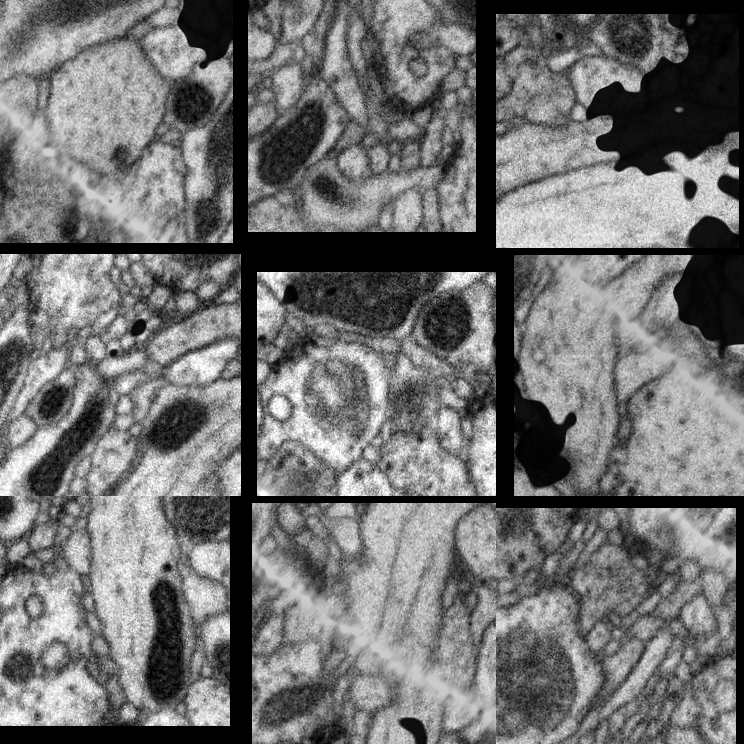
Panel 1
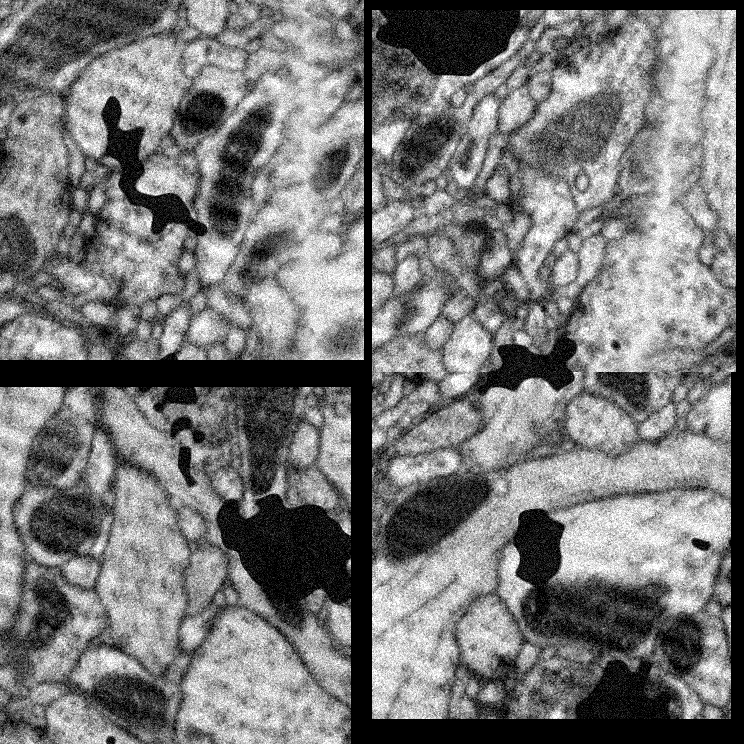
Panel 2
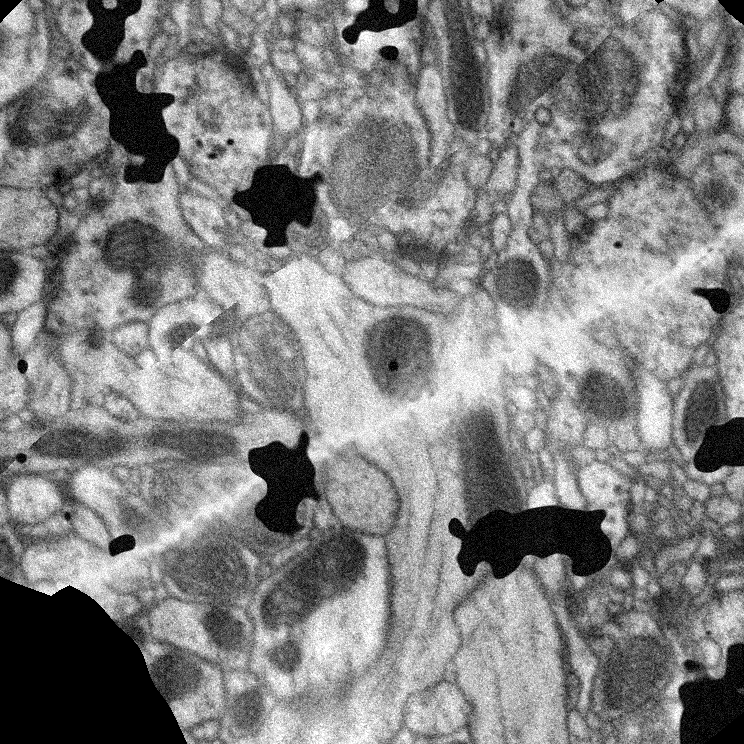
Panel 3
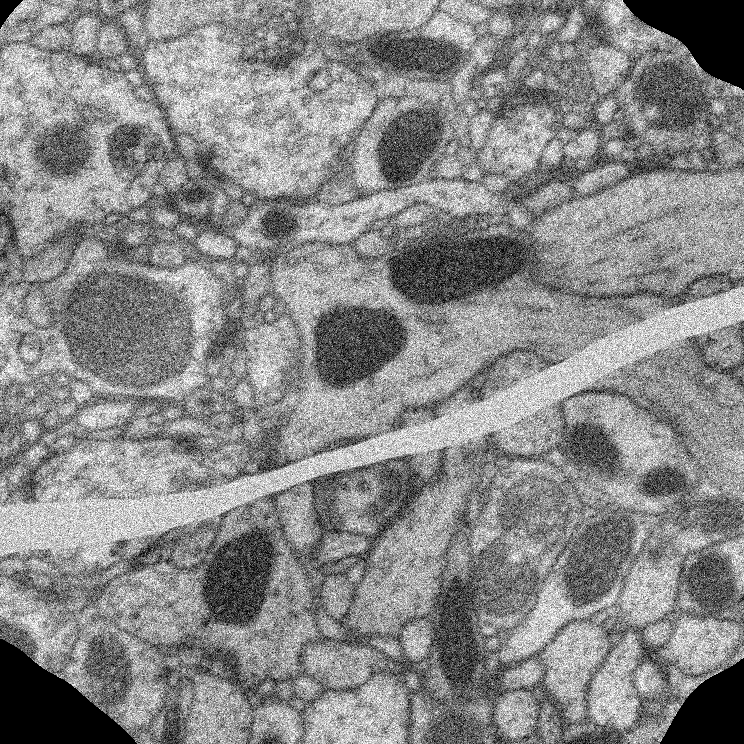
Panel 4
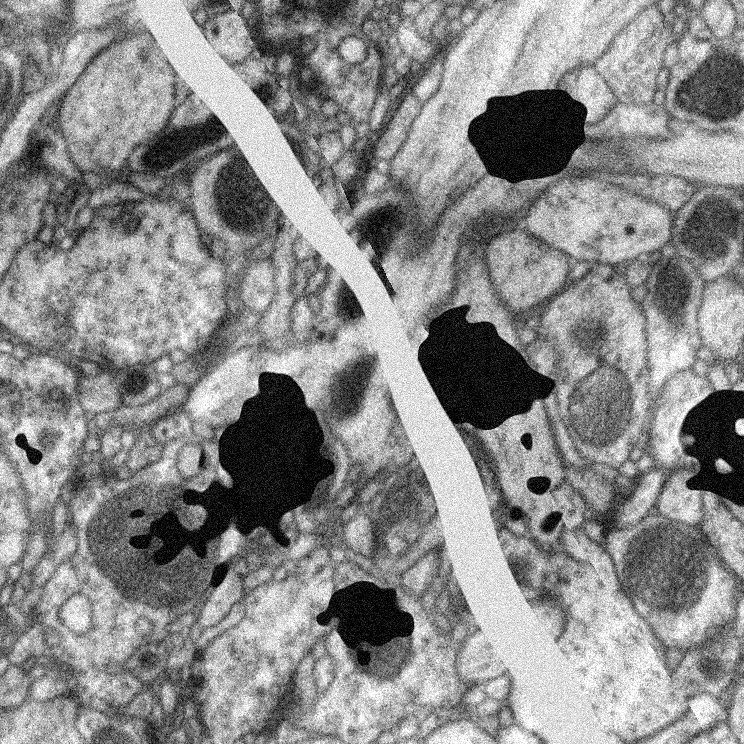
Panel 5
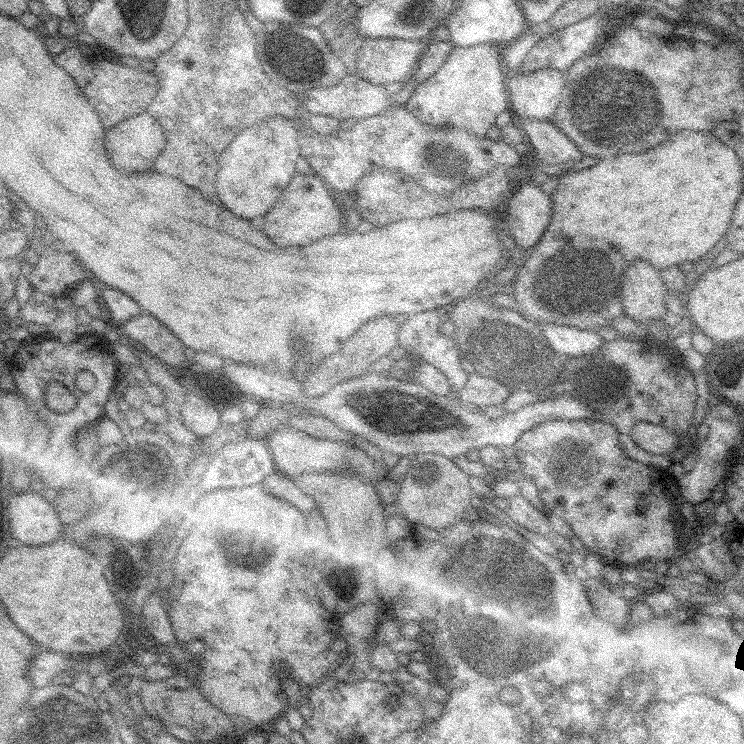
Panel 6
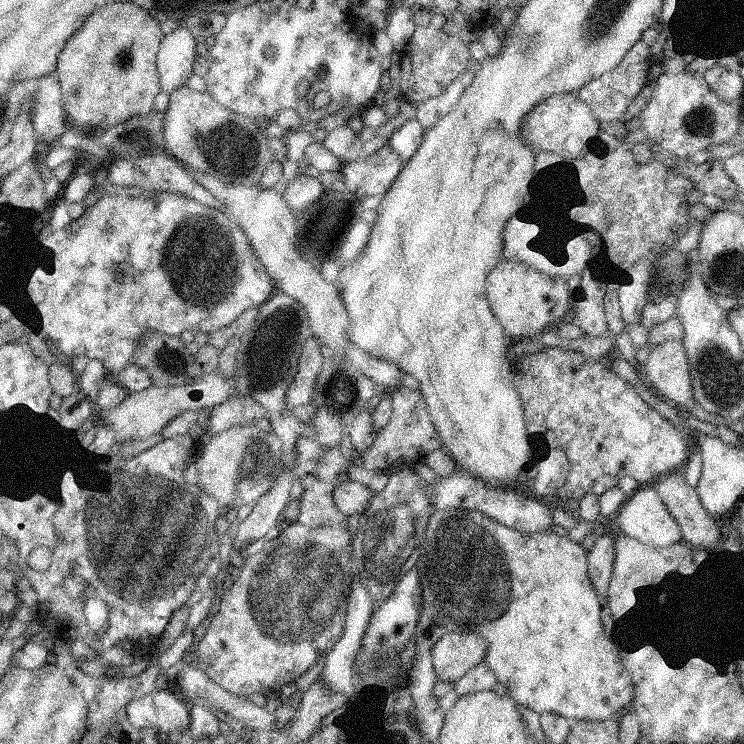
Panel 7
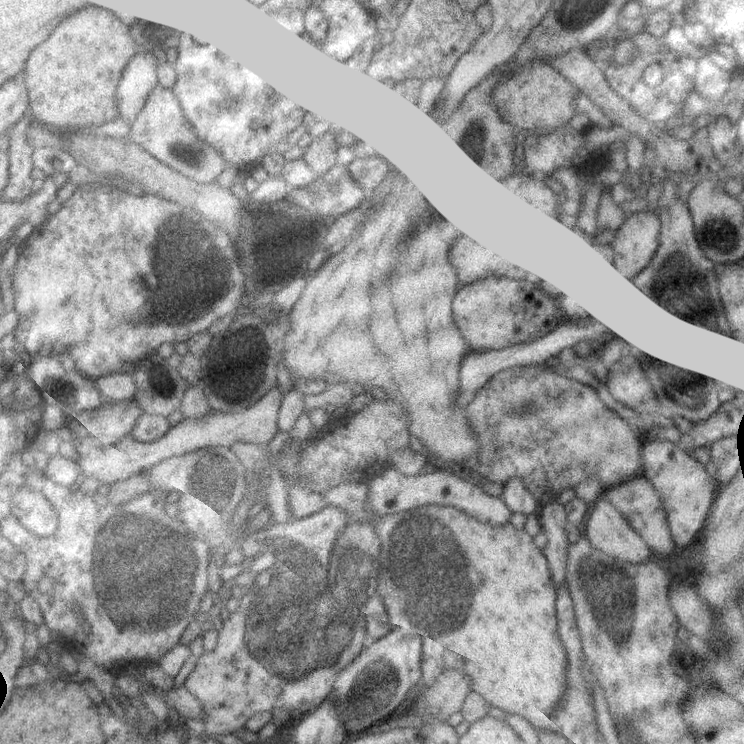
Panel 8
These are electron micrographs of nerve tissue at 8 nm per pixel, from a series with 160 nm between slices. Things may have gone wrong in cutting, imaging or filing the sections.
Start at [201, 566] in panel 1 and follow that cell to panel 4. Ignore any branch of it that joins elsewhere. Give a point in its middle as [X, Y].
[336, 595]

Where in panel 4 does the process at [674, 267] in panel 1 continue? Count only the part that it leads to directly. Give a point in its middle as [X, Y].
[338, 665]

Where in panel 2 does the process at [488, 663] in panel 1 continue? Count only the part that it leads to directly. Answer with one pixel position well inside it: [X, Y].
[99, 476]

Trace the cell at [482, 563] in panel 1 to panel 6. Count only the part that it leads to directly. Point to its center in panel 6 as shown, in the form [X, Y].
[304, 212]

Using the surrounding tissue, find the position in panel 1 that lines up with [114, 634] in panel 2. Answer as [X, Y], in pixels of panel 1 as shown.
[536, 395]

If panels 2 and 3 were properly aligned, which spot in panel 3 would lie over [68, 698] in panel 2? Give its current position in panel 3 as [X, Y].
[50, 233]

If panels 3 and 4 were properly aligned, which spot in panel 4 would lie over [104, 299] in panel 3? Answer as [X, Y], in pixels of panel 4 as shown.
[292, 621]

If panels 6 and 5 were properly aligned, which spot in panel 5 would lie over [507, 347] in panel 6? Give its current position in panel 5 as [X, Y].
[394, 542]

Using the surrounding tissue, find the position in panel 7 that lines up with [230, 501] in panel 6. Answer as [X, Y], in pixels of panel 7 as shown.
[230, 254]

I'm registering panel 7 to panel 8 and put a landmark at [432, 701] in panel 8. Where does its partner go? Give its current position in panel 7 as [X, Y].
[424, 676]

